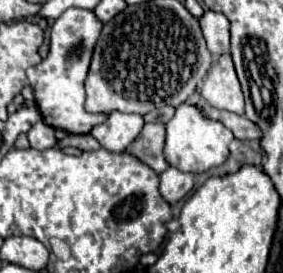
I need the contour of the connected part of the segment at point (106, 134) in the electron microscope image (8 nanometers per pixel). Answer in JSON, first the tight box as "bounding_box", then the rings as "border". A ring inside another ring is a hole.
{"bounding_box":[89,112,143,152],"border":[[[111,112],[107,120],[99,126],[95,126],[89,134],[107,150],[111,152],[123,152],[129,148],[133,138],[141,132],[143,126],[141,114],[123,114],[123,112]]]}

